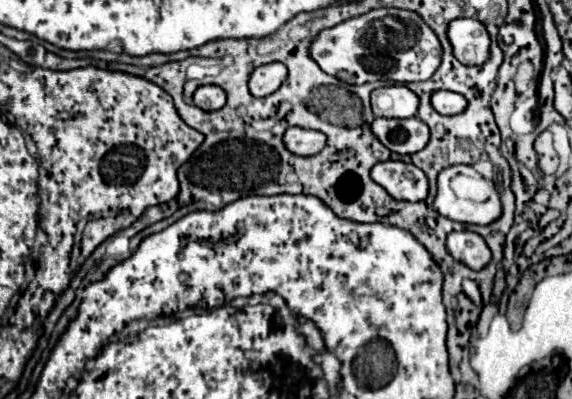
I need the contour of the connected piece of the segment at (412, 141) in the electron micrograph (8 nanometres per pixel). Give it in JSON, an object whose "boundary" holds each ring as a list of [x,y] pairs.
{"boundary":[[[417,116],[413,118],[375,118],[373,134],[397,154],[415,154],[429,142],[429,128]]]}

